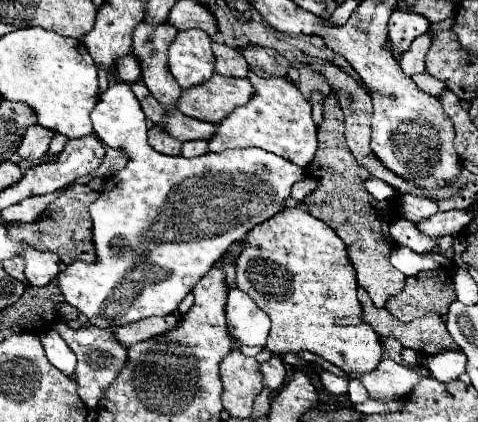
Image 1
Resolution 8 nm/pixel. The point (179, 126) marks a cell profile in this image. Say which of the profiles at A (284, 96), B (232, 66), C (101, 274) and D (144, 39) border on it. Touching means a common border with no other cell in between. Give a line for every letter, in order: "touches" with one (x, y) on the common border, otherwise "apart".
A: touches (212, 134)
B: apart
C: touches (138, 101)
D: touches (155, 97)

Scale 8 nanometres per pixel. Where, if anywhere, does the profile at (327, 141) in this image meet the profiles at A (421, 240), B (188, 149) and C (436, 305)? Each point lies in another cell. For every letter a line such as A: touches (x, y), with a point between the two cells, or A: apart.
A: touches (388, 230)
B: apart
C: touches (397, 293)

